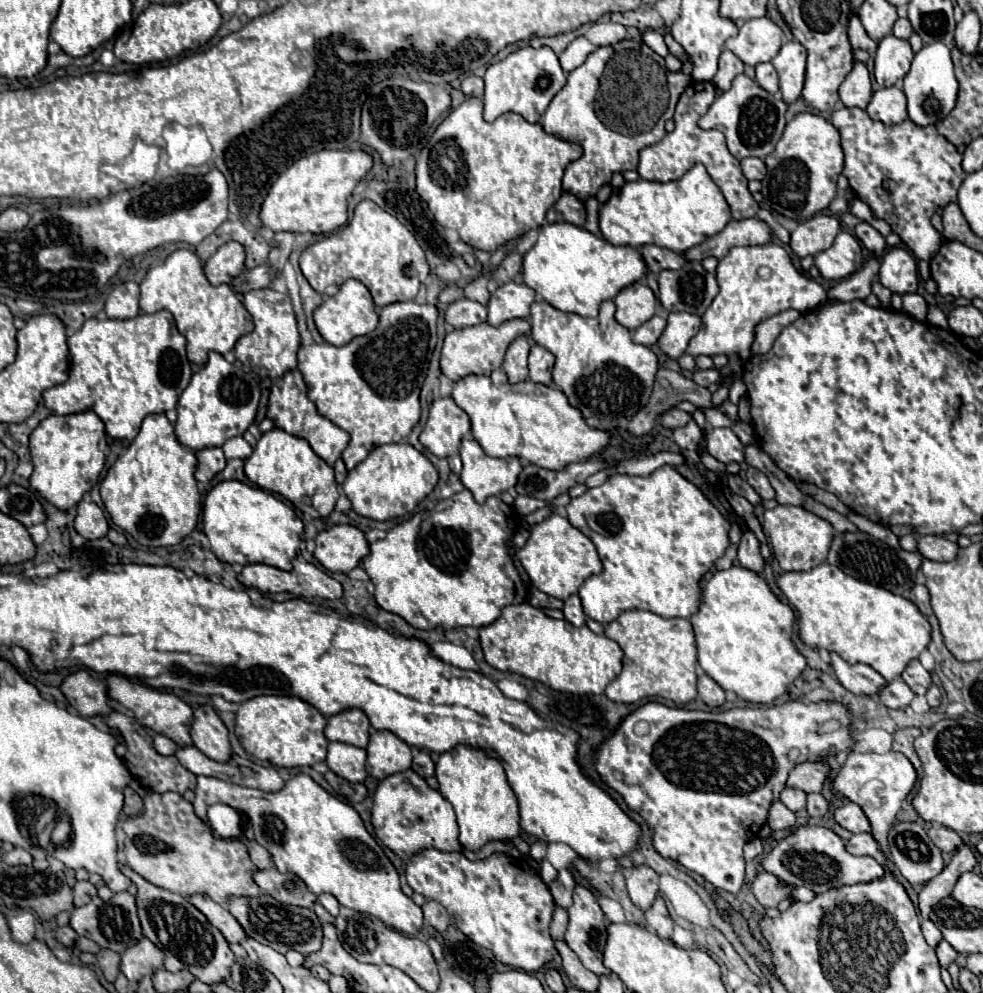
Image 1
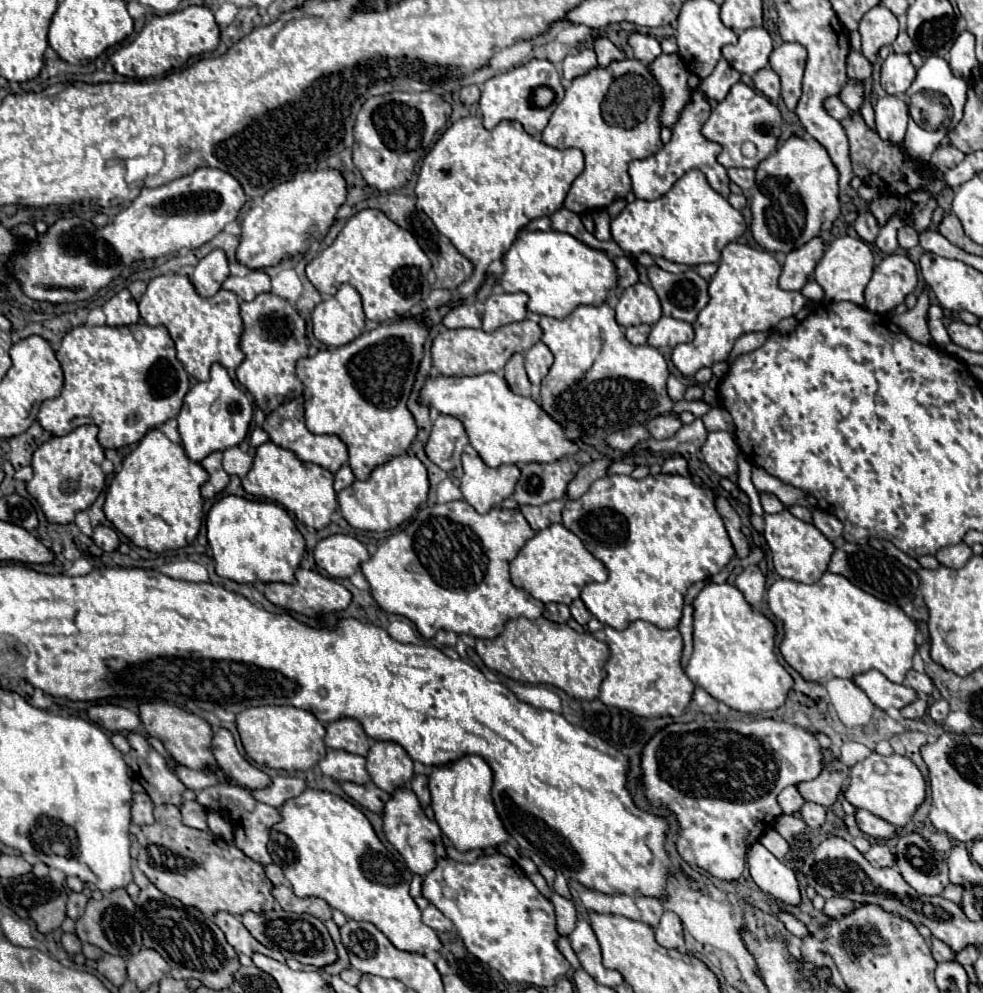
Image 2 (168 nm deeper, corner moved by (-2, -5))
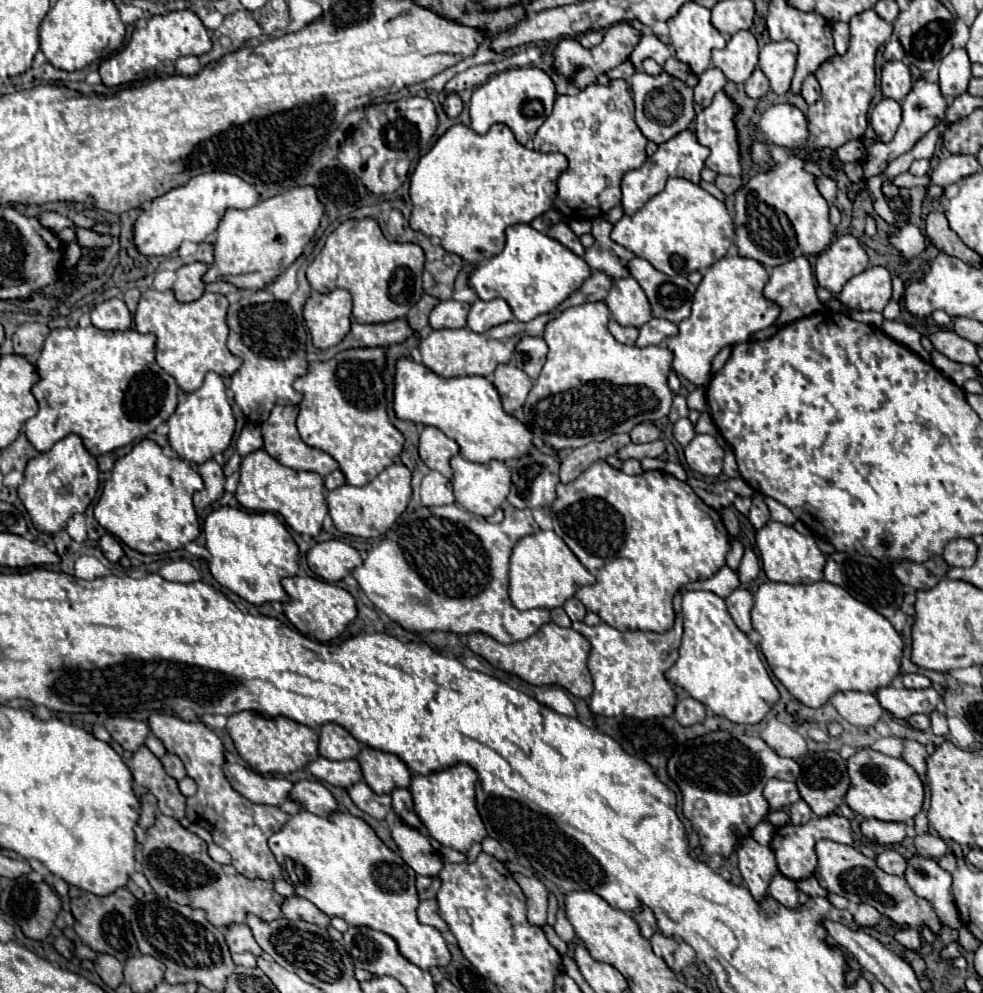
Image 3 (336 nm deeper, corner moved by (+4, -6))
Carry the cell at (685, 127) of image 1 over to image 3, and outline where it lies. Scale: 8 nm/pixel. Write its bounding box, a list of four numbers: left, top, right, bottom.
[621,130,709,214]

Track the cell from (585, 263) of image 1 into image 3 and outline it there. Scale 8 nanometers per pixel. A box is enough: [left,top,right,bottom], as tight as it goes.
[469,224,591,322]

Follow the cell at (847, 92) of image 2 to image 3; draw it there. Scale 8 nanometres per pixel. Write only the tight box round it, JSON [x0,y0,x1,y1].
[805,10,893,150]

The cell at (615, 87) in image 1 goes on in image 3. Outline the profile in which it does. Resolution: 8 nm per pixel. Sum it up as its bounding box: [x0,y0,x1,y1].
[533,80,647,220]

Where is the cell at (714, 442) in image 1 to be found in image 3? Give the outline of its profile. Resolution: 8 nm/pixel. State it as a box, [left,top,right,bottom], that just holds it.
[685,434,723,476]

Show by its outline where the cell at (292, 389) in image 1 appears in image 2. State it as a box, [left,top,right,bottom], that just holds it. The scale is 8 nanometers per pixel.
[263,399,347,473]

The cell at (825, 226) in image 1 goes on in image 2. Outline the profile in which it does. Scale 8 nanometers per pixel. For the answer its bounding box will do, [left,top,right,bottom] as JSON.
[779,237,823,291]

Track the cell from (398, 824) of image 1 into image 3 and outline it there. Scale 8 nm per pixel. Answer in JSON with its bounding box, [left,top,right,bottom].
[391,818,443,876]

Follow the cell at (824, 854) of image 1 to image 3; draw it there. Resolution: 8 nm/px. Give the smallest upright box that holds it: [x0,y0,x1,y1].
[813,840,943,934]

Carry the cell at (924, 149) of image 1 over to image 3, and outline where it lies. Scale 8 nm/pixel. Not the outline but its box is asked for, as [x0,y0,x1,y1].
[801,76,821,104]

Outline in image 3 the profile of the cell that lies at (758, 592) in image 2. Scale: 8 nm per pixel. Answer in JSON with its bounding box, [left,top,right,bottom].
[727,588,753,632]

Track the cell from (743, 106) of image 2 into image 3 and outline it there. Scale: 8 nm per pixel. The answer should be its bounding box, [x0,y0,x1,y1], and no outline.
[695,90,743,176]

